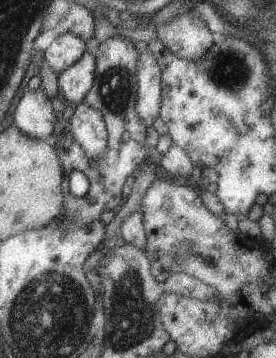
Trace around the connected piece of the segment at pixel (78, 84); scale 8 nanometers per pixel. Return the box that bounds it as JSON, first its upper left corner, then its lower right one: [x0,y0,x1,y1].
[58,51,95,106]

